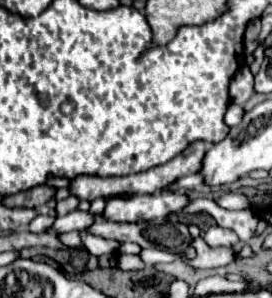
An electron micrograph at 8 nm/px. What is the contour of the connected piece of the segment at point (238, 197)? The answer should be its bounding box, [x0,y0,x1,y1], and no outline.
[215,193,249,209]

